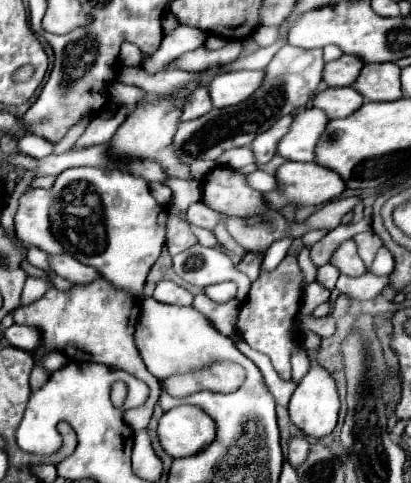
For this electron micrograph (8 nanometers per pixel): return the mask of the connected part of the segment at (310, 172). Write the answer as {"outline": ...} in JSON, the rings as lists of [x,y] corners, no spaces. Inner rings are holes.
{"outline":[[[285,162],[277,170],[279,188],[265,194],[265,200],[273,210],[281,210],[293,202],[297,206],[317,206],[337,198],[345,190],[345,182],[337,172],[321,168],[315,162]]]}

